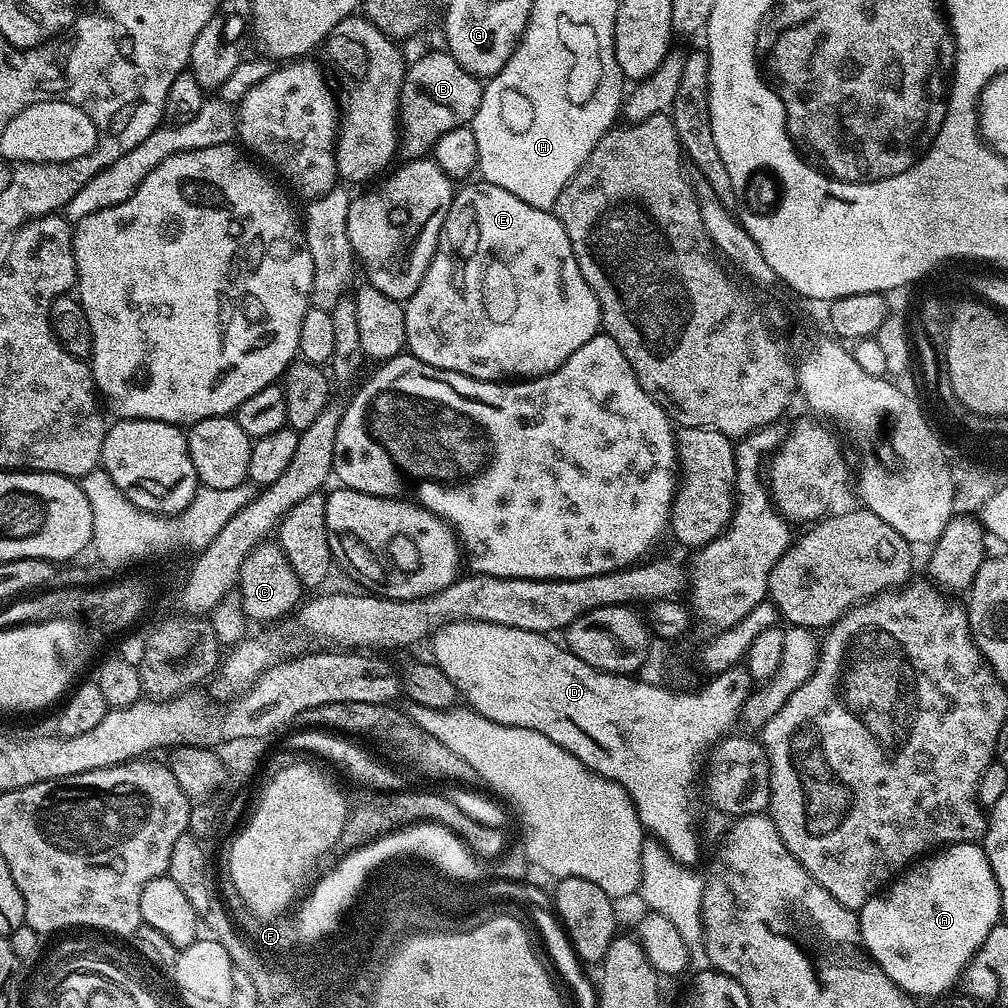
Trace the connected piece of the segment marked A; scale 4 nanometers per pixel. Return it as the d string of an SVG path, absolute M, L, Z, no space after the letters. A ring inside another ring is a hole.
M976 842L970 844L949 844L933 851L931 854L925 855L923 858L917 859L899 879L889 883L879 894L871 896L858 910L858 915L860 917L860 933L864 939L864 949L872 957L872 961L884 971L886 978L890 978L890 982L897 984L898 987L913 998L921 998L920 996L940 998L945 994L951 993L955 989L952 987L955 984L957 987L958 981L964 975L965 968L972 961L972 955L980 949L982 942L986 942L986 934L990 934L990 930L996 924L1001 923L1002 920L998 882L990 870L990 862L986 858L983 847Z

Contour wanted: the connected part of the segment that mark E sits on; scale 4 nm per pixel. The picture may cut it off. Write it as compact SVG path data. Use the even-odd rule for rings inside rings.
M487 182L472 183L465 183L461 187L465 188L461 192L459 189L453 195L452 205L446 214L446 222L440 231L430 266L426 270L418 290L414 290L414 294L404 304L407 351L430 366L442 370L454 370L458 374L466 374L475 380L504 382L509 378L545 376L558 370L558 366L562 366L562 362L566 362L566 358L570 358L570 354L574 354L574 350L582 350L582 346L586 346L586 342L590 342L590 338L598 335L602 328L600 303L594 290L590 290L586 278L582 278L582 270L578 270L572 243L570 238L566 238L566 230L555 211L530 206L526 202L522 202L522 198L514 198L514 194L510 194L510 190L502 190L502 186L494 186Z

